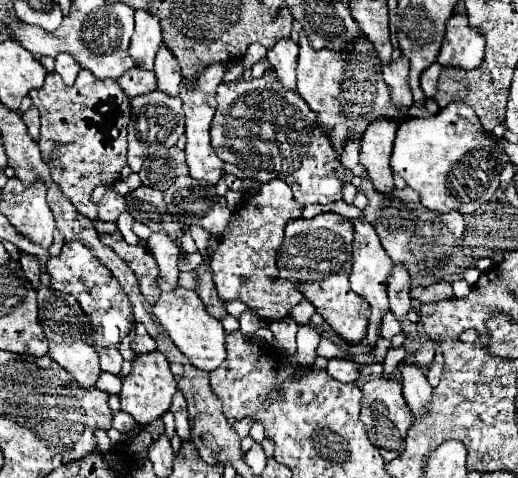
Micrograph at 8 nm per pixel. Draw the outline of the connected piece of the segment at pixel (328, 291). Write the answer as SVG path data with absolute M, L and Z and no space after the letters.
M326 212L310 220L298 218L286 224L284 240L278 246L278 270L284 280L298 286L304 298L316 308L316 312L332 326L332 330L348 344L360 344L366 336L370 308L364 298L352 292L348 284L352 268L352 224L348 218Z

